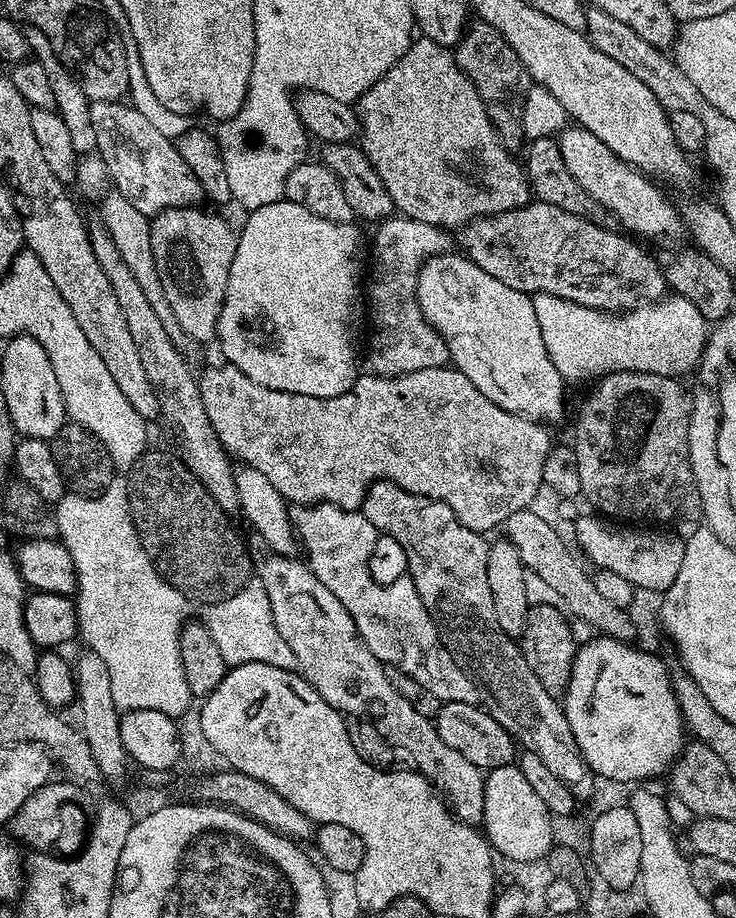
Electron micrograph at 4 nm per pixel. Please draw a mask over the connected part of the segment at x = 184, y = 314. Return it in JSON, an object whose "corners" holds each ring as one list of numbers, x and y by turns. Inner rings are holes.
{"corners":[[203,207,171,208,151,217,150,246,154,246,154,262,158,266,158,278,162,278,162,290,166,290,166,302,178,318,185,337,191,340,216,340,218,318,222,314,222,302,226,294,226,282,230,278,230,262,234,262,237,229,231,228,220,216,203,212]]}

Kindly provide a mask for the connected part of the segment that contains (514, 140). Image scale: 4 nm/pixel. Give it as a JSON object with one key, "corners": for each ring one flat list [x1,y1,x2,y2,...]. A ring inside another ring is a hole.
{"corners":[[481,19,465,27,464,35,460,37,459,44,455,45,454,55,466,78,474,82,486,106,486,114,500,136,500,141,509,150,516,150,519,144,525,143,522,130,522,106,526,94,534,86,532,76,526,70,526,66,522,66,522,58,514,54,514,46,506,42,506,38,497,28]]}

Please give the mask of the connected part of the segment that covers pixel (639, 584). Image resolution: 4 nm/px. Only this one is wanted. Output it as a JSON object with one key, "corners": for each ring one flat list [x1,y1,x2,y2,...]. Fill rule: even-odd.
{"corners":[[581,515,576,520,574,529,576,529,577,542,584,547,583,555,585,557,588,555,597,564,595,566,597,569,626,578,626,582,630,582,636,590,645,588,648,592,663,594,670,586,674,586,678,570,682,570,685,542,683,535,675,536,672,533,675,531,661,530,656,526,621,526,599,515,591,515]]}

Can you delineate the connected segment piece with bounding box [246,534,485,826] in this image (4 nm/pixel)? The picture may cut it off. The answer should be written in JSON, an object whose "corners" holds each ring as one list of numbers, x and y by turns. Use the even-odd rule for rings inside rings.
{"corners":[[255,534,249,535,246,543,254,565,255,579,266,586,266,598,270,598,270,610,274,614,274,626,278,626,278,634,282,634,282,642,294,650,296,668,301,676,308,681,318,694,330,706,337,708,345,717,365,716,372,720,372,724,393,744,396,748,401,748,404,752,409,752,416,759,415,767,421,774,432,783,433,788,440,793,445,804,448,805,451,813,456,819,464,824,473,826,483,825,483,792,485,773,474,762,469,762,467,758,462,758,458,750,453,750,438,738,438,730,435,723,429,717,418,714,398,690,388,677,388,668,381,664,380,659,366,646,366,642,358,634,358,626,354,626,354,618,350,618,350,610,318,582,318,578,308,568,303,559,296,556,283,556,277,552,272,552,264,545,264,539]]}

